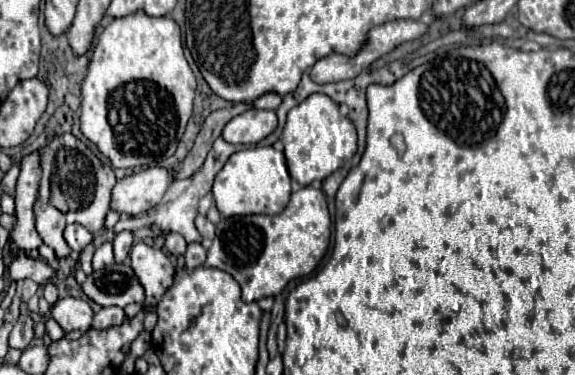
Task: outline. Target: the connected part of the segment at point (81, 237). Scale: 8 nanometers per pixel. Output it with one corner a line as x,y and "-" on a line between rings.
73,224
73,226
67,226
65,228
65,240
67,240
67,244
69,244
71,250
81,252
87,244
91,244
93,236
91,236
91,232
85,226

